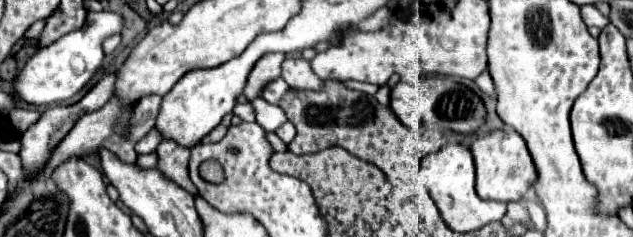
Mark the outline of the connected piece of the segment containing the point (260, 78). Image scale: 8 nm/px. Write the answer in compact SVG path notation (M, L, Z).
M262 55L262 59L258 59L258 63L254 65L254 71L250 71L250 79L246 83L246 91L242 91L242 95L252 103L262 87L266 83L270 83L270 79L278 79L280 77L280 65L286 59L286 55Z

